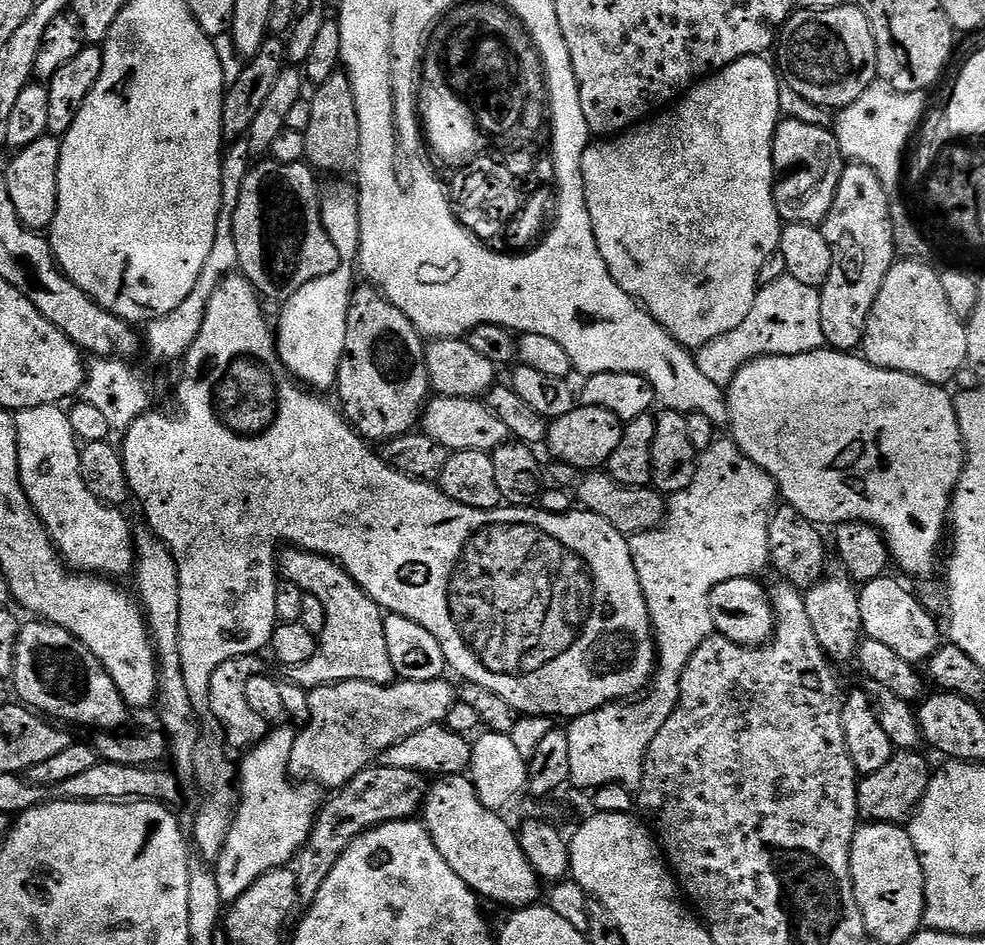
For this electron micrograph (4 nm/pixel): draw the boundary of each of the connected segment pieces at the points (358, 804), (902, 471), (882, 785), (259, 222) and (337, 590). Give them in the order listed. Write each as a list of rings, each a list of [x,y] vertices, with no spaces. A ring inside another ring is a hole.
[[[380,764],[362,770],[349,784],[339,789],[333,795],[336,797],[321,807],[310,838],[294,861],[299,903],[307,906],[314,902],[322,882],[330,878],[330,870],[334,870],[338,858],[369,828],[413,819],[423,809],[429,787],[430,780],[425,773]]]
[[[827,346],[819,348],[816,352],[807,352],[806,354],[798,354],[797,356],[763,356],[757,360],[750,361],[744,366],[734,378],[732,385],[726,389],[728,397],[728,424],[732,432],[731,439],[735,440],[741,450],[746,454],[746,458],[750,458],[750,462],[754,462],[758,466],[762,466],[762,470],[766,470],[766,474],[770,474],[770,478],[777,486],[779,495],[782,497],[783,503],[789,508],[798,510],[798,514],[802,514],[811,524],[817,526],[835,526],[838,524],[869,524],[874,526],[884,536],[884,541],[888,544],[888,551],[891,559],[905,572],[903,575],[908,576],[928,576],[936,568],[936,551],[940,548],[940,543],[944,540],[944,528],[950,524],[950,509],[952,506],[952,498],[956,494],[956,489],[960,486],[960,476],[964,472],[966,463],[966,453],[964,451],[964,435],[958,426],[958,418],[956,417],[956,405],[951,395],[947,396],[945,389],[939,384],[927,384],[925,380],[919,380],[916,376],[910,375],[908,372],[895,372],[894,370],[882,370],[878,366],[874,366],[870,361],[864,359],[863,355],[853,354],[852,352],[837,352]]]
[[[916,750],[893,751],[890,762],[882,770],[864,776],[856,786],[858,813],[865,821],[874,824],[907,825],[918,810],[926,790],[930,786],[934,772]],[[865,816],[865,817],[864,817]]]
[[[268,158],[260,163],[248,173],[242,190],[234,200],[234,243],[238,245],[239,271],[265,301],[285,302],[308,282],[338,270],[342,257],[334,250],[323,228],[320,213],[322,188],[320,184],[316,185],[317,173],[304,162],[283,164]]]
[[[289,547],[279,553],[278,572],[283,579],[294,582],[307,595],[318,598],[322,606],[326,606],[326,630],[322,630],[318,637],[314,658],[302,666],[287,669],[289,681],[311,690],[347,680],[390,684],[397,679],[390,662],[390,650],[386,650],[385,613],[342,565],[316,552]]]

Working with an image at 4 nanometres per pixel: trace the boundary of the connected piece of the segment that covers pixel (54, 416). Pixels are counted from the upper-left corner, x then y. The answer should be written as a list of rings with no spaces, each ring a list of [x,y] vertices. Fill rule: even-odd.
[[[55,404],[23,408],[15,413],[16,433],[18,434],[18,458],[20,459],[20,477],[28,500],[40,515],[40,520],[48,530],[48,536],[56,546],[56,551],[75,571],[81,574],[99,574],[104,578],[120,578],[133,571],[136,562],[134,547],[134,528],[128,525],[121,509],[103,504],[82,482],[80,473],[80,448],[78,438],[68,421],[68,413]]]

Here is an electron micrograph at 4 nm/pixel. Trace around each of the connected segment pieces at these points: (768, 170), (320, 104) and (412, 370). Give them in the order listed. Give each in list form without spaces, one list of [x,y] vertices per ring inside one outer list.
[[[759,55],[743,56],[742,59],[735,60],[721,72],[714,72],[693,84],[683,98],[677,99],[647,122],[641,122],[611,138],[600,138],[589,143],[580,159],[584,197],[590,210],[594,238],[602,254],[602,262],[606,262],[606,270],[610,270],[610,278],[614,278],[614,282],[618,282],[618,286],[622,286],[626,294],[633,296],[641,308],[649,312],[681,346],[689,350],[706,346],[714,338],[722,338],[722,334],[730,334],[734,326],[739,326],[746,319],[746,314],[750,314],[750,306],[754,306],[754,298],[760,288],[758,270],[762,270],[762,262],[766,262],[766,258],[778,251],[780,246],[782,221],[776,209],[777,179],[776,167],[772,161],[772,143],[776,127],[782,119],[780,113],[782,80],[773,61],[771,64],[764,59],[768,58]]]
[[[337,70],[326,82],[322,82],[311,93],[310,126],[306,126],[306,154],[304,160],[317,173],[348,172],[360,162],[360,127],[358,126],[358,106],[354,102],[354,86],[348,73]]]
[[[375,286],[357,287],[351,294],[349,317],[346,318],[346,346],[338,366],[335,394],[340,395],[342,415],[365,440],[383,442],[405,436],[421,423],[424,405],[430,399],[430,385],[426,370],[425,337],[418,329],[385,298]]]

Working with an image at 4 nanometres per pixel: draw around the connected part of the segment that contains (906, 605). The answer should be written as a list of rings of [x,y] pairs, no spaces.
[[[885,574],[859,589],[863,635],[874,642],[883,642],[901,658],[906,658],[906,662],[920,666],[940,649],[940,628],[935,618],[920,605],[919,598],[912,596],[911,590],[903,584],[905,581],[900,580]]]

